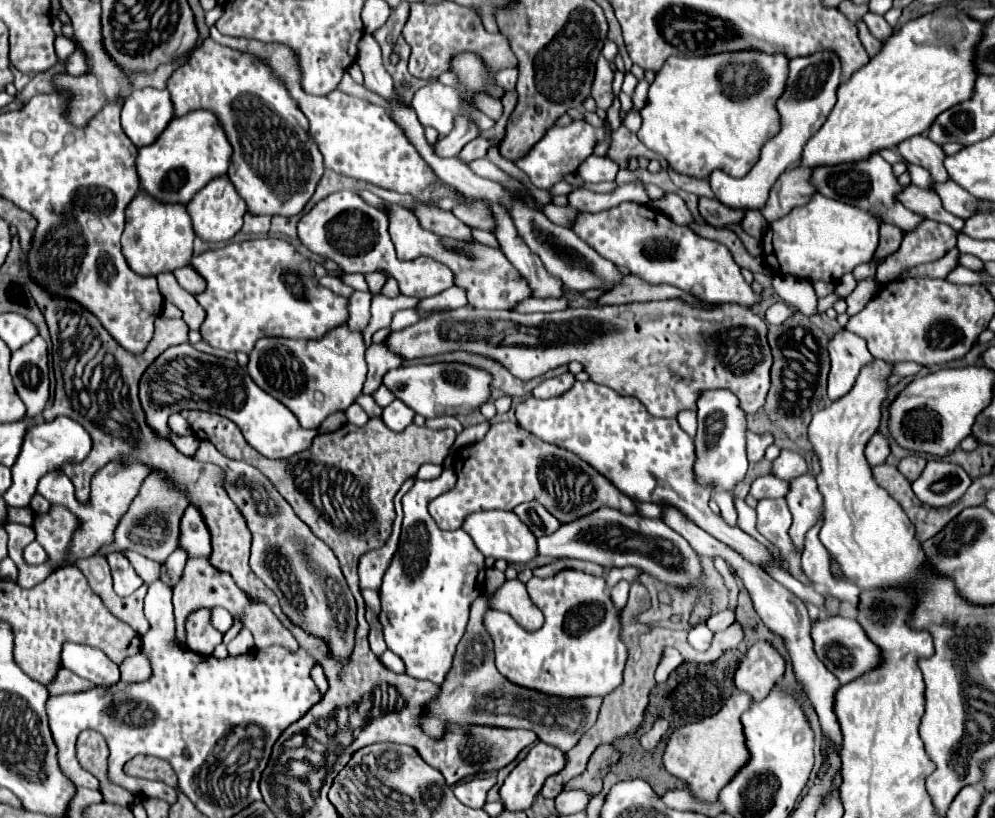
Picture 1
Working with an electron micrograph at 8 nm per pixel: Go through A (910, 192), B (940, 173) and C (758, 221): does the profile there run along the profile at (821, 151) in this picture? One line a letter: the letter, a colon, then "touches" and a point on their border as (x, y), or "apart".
A: apart
B: touches (908, 138)
C: apart

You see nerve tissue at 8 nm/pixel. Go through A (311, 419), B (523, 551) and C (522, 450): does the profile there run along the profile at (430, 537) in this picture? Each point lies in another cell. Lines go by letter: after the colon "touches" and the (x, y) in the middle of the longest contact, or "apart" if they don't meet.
A: apart
B: touches (473, 542)
C: touches (438, 496)

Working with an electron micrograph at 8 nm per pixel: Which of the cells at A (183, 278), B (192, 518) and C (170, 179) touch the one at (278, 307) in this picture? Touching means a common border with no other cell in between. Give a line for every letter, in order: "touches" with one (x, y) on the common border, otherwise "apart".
A: touches (201, 276)
B: apart
C: apart

